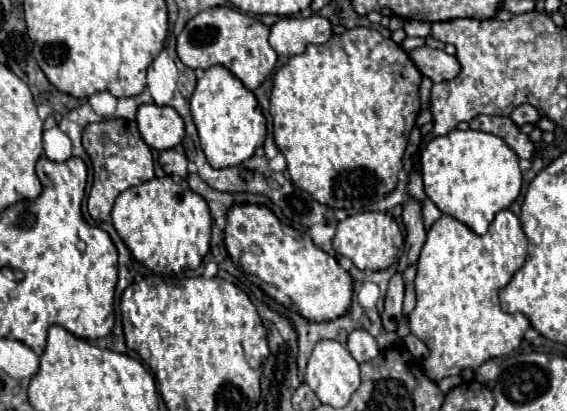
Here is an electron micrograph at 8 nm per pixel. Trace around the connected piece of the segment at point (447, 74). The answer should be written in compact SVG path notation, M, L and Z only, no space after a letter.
M430 46L414 48L408 52L412 62L418 66L418 70L428 76L432 82L446 82L458 76L460 62L456 56L446 54L444 50L434 50Z

